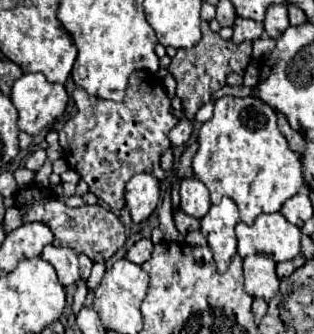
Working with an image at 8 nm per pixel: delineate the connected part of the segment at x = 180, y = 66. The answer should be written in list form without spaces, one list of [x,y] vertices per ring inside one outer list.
[[[203,21],[201,23],[201,41],[191,49],[177,49],[177,55],[171,59],[171,65],[169,65],[169,73],[177,81],[179,97],[183,101],[187,119],[193,121],[197,109],[211,99],[211,93],[225,87],[225,79],[229,73],[243,75],[245,67],[249,65],[249,59],[251,59],[251,41],[245,41],[239,45],[233,41],[225,41],[209,29],[207,21]]]

